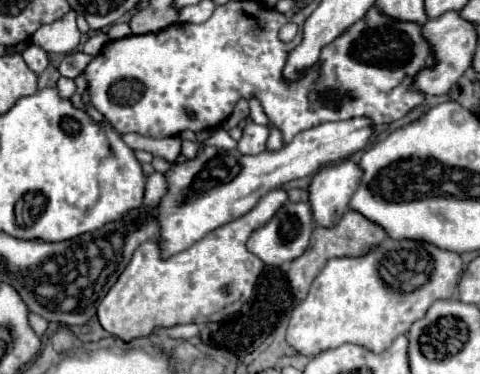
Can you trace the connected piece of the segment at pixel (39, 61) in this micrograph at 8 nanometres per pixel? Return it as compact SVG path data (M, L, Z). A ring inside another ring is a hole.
M29 45L23 53L23 59L25 59L25 63L29 65L29 69L33 71L33 73L43 73L45 71L45 67L47 67L47 53L41 49L41 47L37 47L37 45Z

